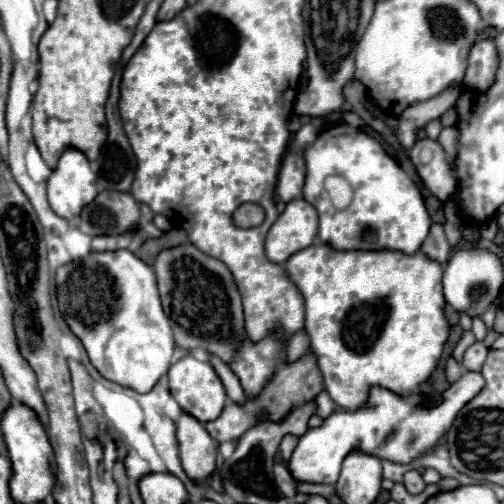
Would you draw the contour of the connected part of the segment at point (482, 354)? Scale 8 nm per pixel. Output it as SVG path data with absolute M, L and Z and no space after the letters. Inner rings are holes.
M483 342L471 344L465 350L465 354L463 354L463 360L461 360L463 368L471 370L471 372L479 372L481 366L483 366L483 362L485 362L485 358L487 358L487 352L489 352L489 348L485 348Z

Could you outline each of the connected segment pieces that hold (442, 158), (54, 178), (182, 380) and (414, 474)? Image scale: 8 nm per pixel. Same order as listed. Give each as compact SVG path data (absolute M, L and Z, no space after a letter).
M417 140L415 146L409 150L409 158L421 176L427 190L439 198L441 202L447 202L457 192L457 180L451 174L451 166L447 162L445 150L437 140Z
M67 148L47 180L47 196L53 212L63 218L77 216L97 196L97 176L89 160L77 148Z
M191 354L183 356L177 364L173 364L169 368L169 390L171 390L173 398L179 402L179 406L185 412L189 412L191 416L195 416L197 420L201 420L203 424L215 420L227 402L227 392L223 388L223 382L219 380L215 368L209 362L201 362Z
M417 470L405 472L403 484L405 484L407 492L413 494L413 496L415 496L415 494L421 494L421 492L425 490L425 482L423 482L423 478L421 478L421 472L417 472Z

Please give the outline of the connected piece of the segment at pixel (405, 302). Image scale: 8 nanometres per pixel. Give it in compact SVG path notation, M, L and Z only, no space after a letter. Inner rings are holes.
M321 244L293 254L285 262L285 272L303 294L309 354L317 358L325 390L337 406L345 410L359 408L367 400L371 386L383 386L397 394L411 394L417 384L431 376L449 336L441 288L441 264L429 260L423 252L413 256L405 256L401 252L363 250L333 252L329 246Z

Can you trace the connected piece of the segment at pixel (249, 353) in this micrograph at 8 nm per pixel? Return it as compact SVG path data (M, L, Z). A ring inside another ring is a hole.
M273 334L257 344L245 344L245 348L241 348L241 356L237 356L229 366L239 376L249 398L261 392L261 388L273 378L275 366L285 360L285 344L277 342L277 336L279 334Z

